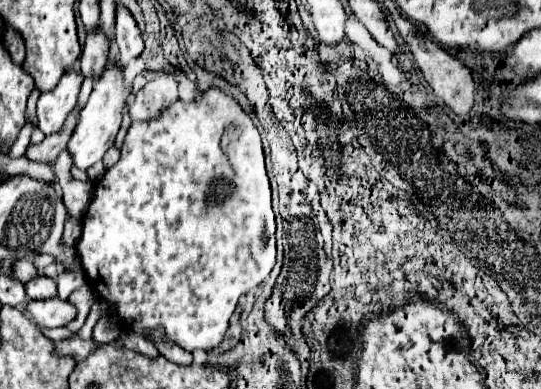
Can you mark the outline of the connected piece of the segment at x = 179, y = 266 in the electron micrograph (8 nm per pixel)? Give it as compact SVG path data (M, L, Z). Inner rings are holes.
M209 87L205 93L197 95L189 103L177 99L175 103L167 105L159 113L159 117L155 117L151 121L133 121L131 123L125 143L121 147L119 161L95 185L97 197L93 197L87 213L83 215L81 243L77 243L77 253L79 253L83 269L87 271L89 281L95 283L97 293L107 303L117 307L119 317L125 321L125 325L129 329L145 335L147 331L151 331L155 327L163 327L169 341L179 343L187 351L213 349L225 337L225 331L229 327L229 319L231 319L235 305L237 305L237 299L269 277L269 273L275 265L275 215L271 209L271 185L269 185L269 177L265 173L265 155L263 155L263 147L259 147L261 139L255 139L255 135L259 135L259 131L253 125L251 117L241 109L241 105L235 101L231 94L222 91L219 87ZM225 131L227 131L227 139L231 139L231 135L235 135L235 143L239 143L239 151L243 151L243 157L239 155L239 159L235 159L235 155L225 155L221 151L221 137Z

